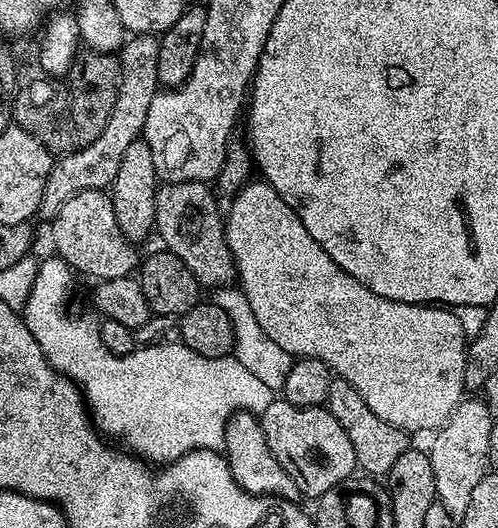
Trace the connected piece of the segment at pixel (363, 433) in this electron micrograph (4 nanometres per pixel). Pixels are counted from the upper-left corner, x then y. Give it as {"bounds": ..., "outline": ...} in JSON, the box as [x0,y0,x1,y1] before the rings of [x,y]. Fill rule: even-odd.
{"bounds":[325,378,411,478],"outline":[[[335,378],[331,382],[331,390],[327,390],[325,404],[335,422],[339,422],[343,430],[347,430],[347,438],[351,438],[351,446],[355,449],[357,468],[373,478],[388,477],[399,454],[411,447],[410,433],[404,432],[399,426],[391,426],[391,422],[383,422],[383,418],[379,418],[379,414],[375,414],[375,410],[371,410],[371,406],[363,402],[359,390],[355,390],[355,386],[351,386],[351,382],[346,380]]]}

